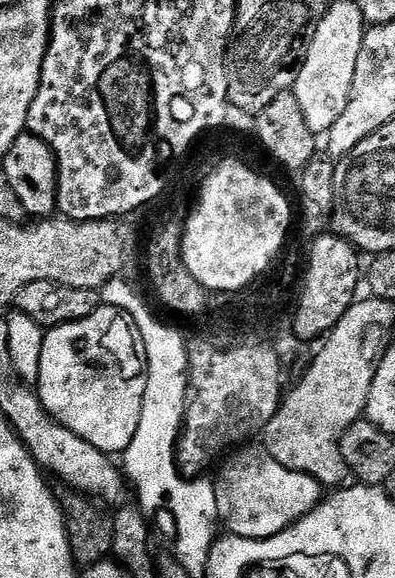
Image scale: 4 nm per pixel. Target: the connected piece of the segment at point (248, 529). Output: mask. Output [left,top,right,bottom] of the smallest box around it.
[213,446,325,540]

